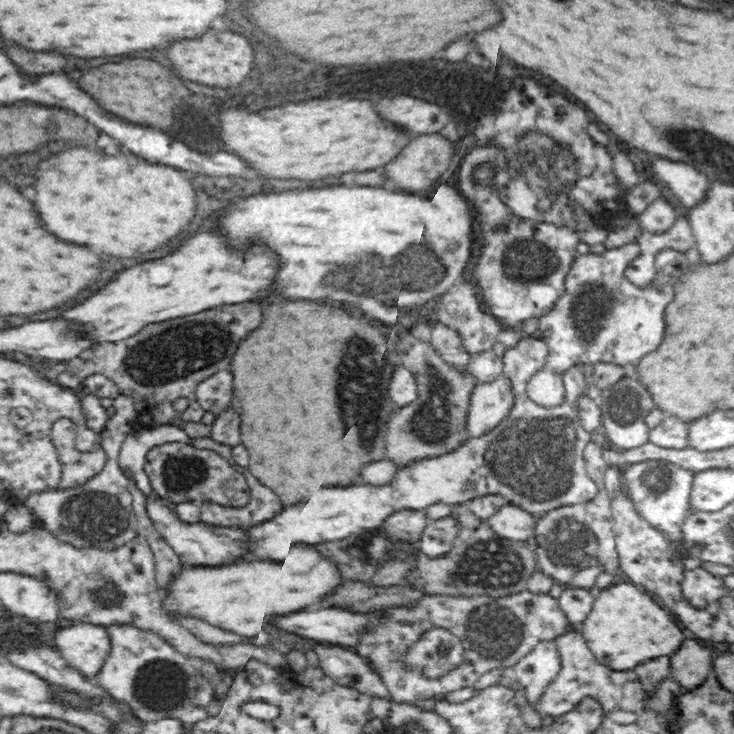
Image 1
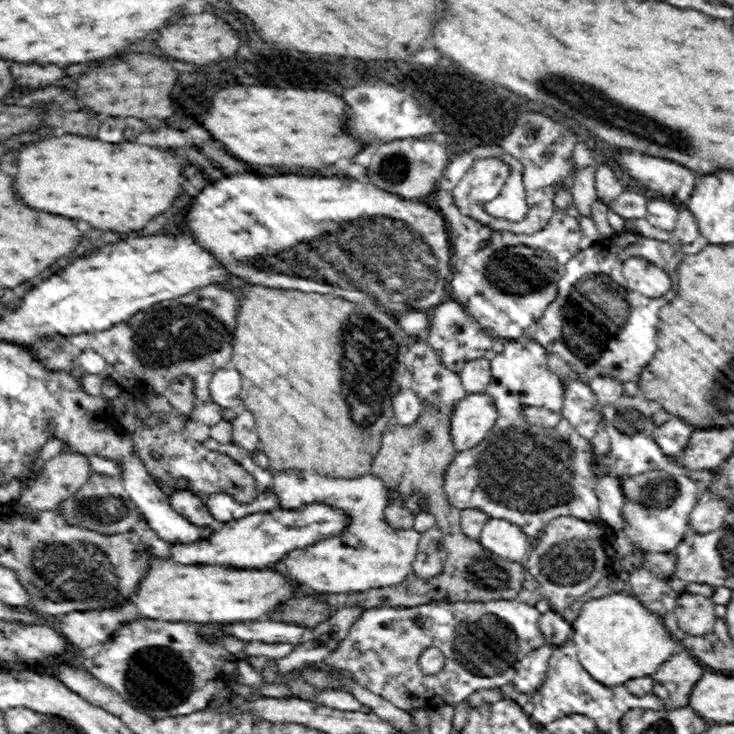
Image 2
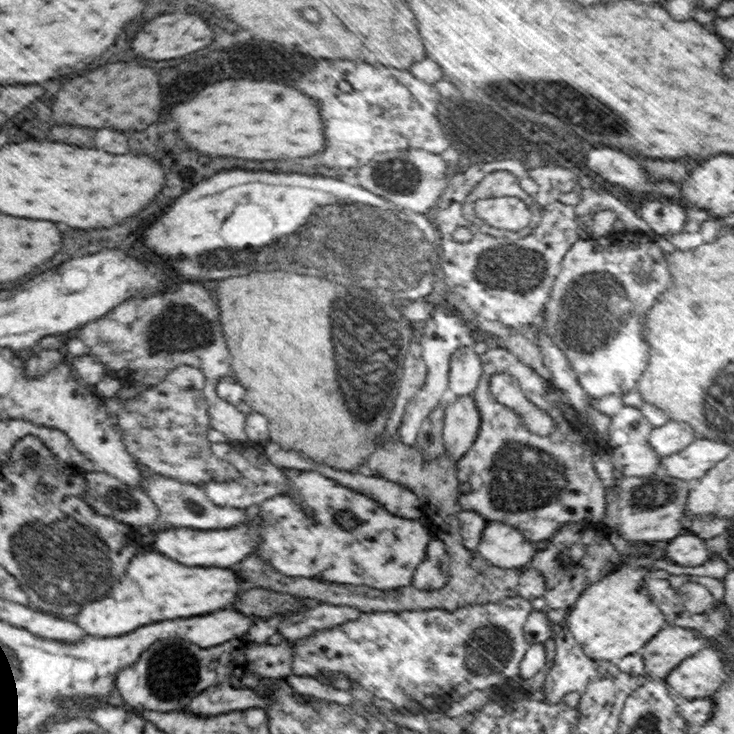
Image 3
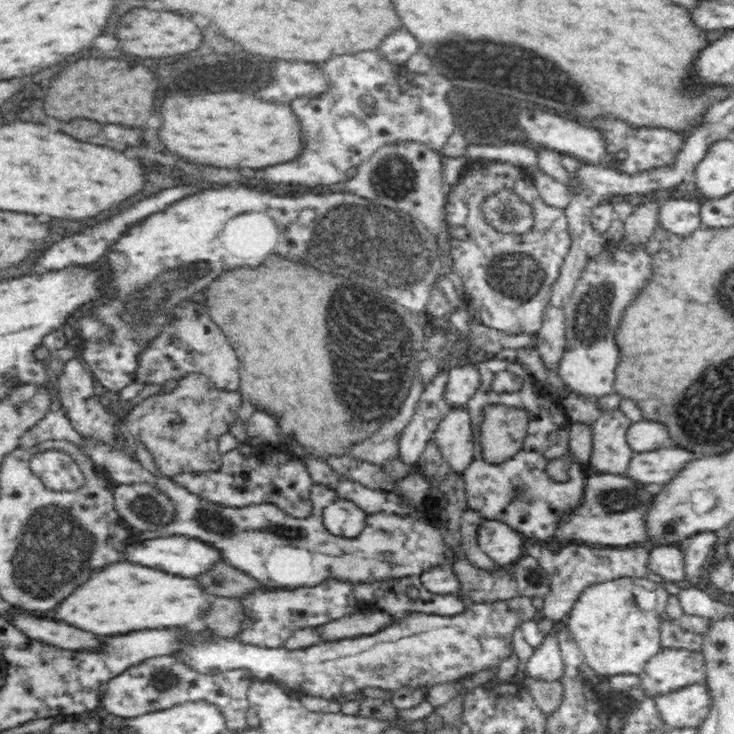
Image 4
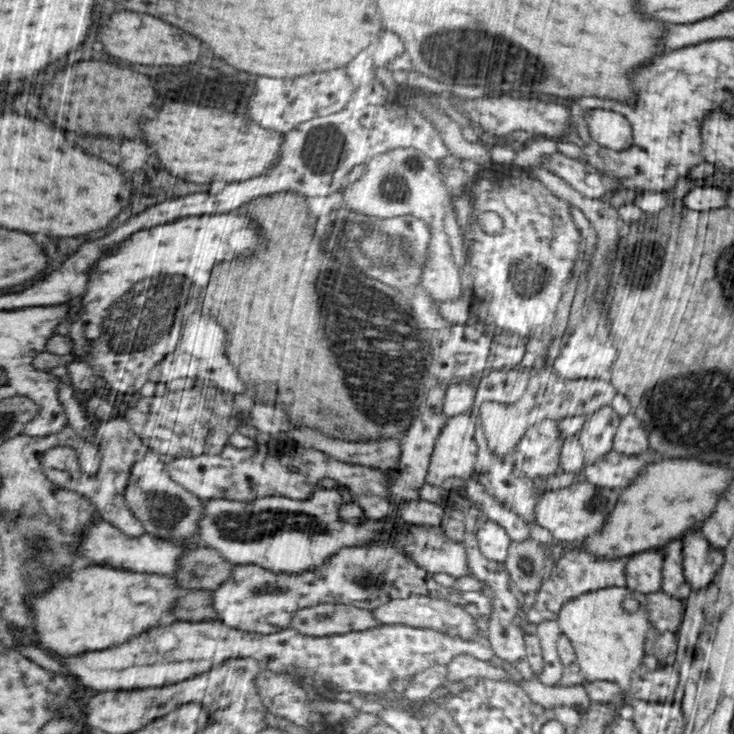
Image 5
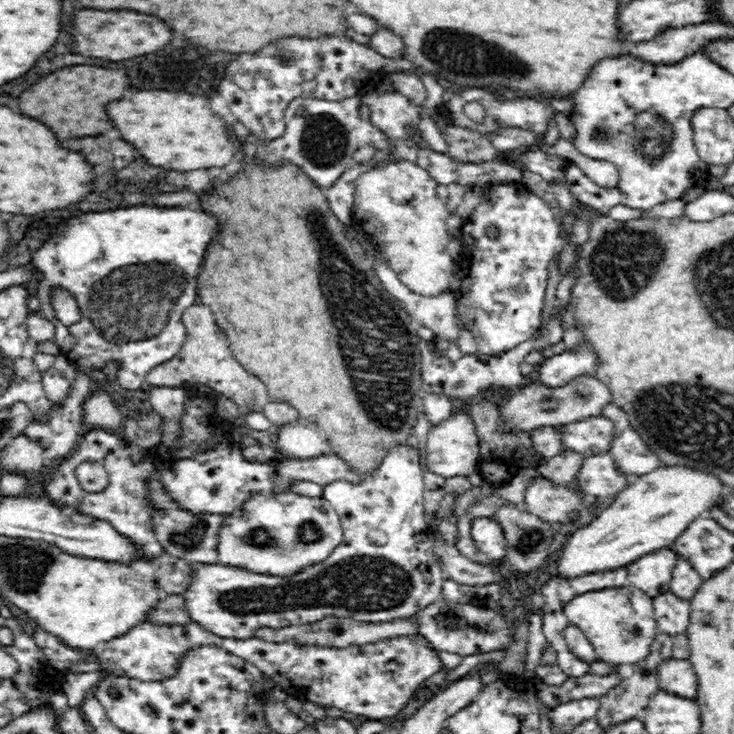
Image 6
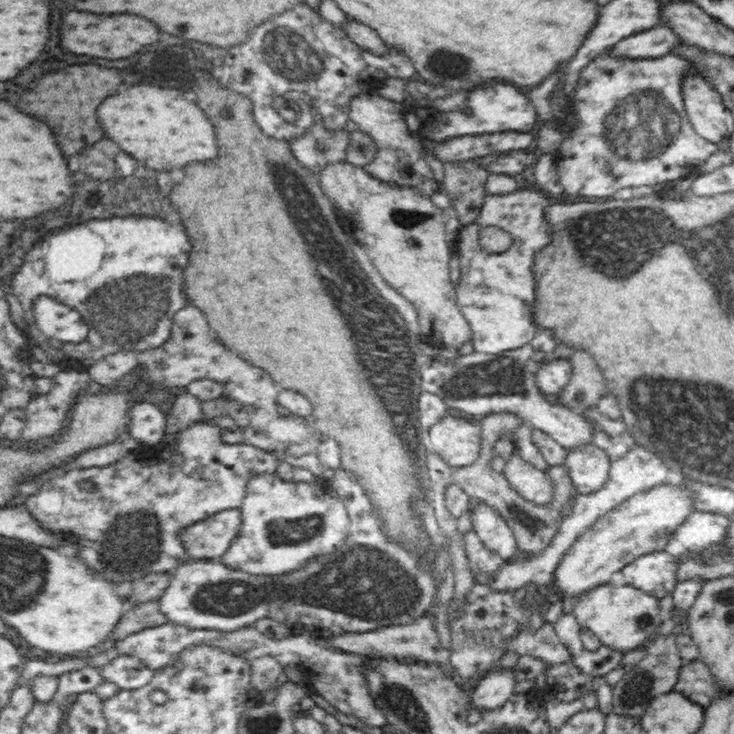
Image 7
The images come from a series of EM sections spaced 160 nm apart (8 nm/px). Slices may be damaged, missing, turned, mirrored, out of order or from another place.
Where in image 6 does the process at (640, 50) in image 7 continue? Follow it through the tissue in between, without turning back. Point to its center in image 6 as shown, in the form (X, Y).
(670, 48)

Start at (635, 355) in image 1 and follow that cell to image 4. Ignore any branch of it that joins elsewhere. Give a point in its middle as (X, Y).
(608, 284)

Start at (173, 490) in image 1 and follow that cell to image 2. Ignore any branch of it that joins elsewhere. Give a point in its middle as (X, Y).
(166, 451)

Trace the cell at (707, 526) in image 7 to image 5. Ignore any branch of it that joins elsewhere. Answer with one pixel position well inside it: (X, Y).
(701, 561)

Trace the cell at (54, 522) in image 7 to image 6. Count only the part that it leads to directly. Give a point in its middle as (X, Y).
(215, 482)

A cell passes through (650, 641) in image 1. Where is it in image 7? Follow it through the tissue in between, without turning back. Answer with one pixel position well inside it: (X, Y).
(625, 618)

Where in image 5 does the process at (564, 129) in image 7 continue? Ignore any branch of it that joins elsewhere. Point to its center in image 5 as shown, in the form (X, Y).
(670, 94)

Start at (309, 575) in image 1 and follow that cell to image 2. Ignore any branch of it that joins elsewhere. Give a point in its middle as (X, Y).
(167, 594)

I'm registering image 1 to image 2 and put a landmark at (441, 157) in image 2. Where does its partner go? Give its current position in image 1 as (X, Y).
(448, 157)

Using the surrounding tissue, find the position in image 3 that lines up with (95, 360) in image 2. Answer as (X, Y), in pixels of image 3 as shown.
(85, 356)

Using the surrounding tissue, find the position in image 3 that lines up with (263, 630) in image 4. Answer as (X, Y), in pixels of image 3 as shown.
(262, 616)

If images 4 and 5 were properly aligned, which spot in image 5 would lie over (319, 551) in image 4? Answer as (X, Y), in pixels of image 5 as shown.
(325, 542)

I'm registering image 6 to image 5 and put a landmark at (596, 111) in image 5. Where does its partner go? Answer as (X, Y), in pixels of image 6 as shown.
(600, 118)

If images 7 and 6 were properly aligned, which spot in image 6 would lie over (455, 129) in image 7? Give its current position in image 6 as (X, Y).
(459, 115)

